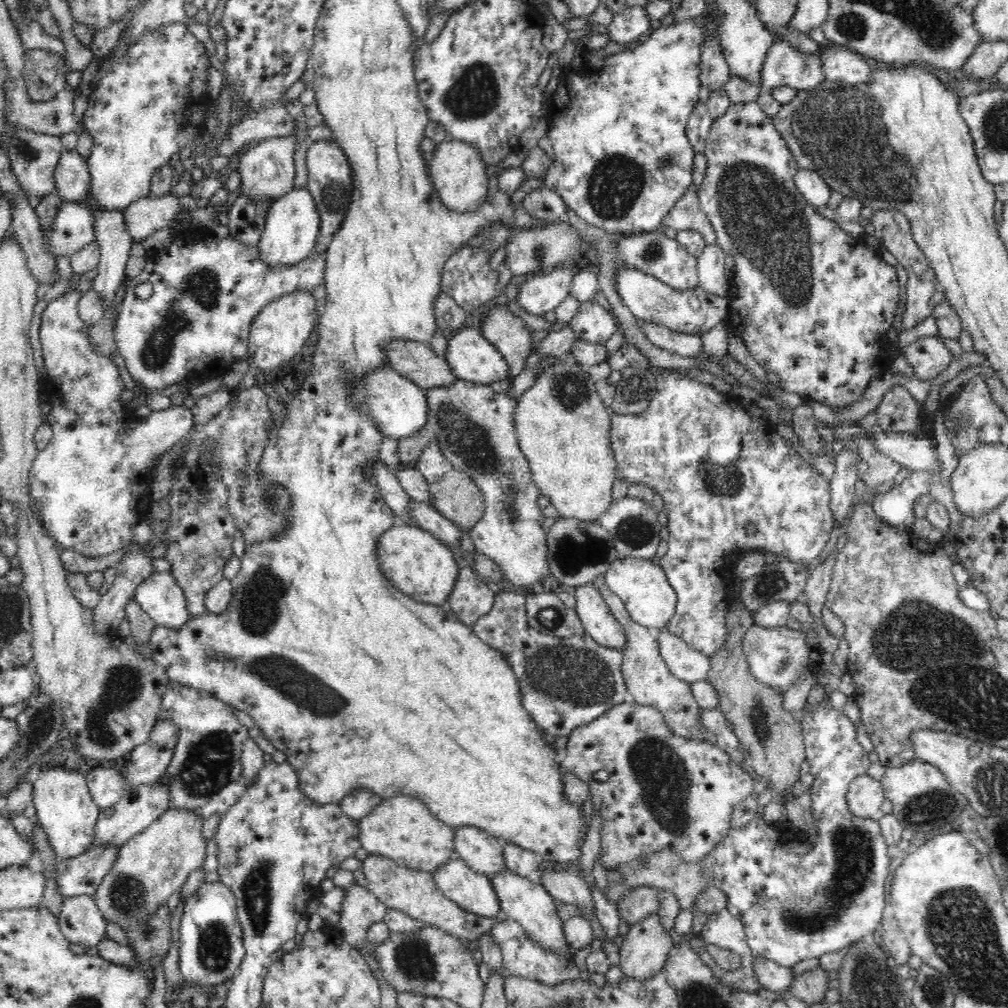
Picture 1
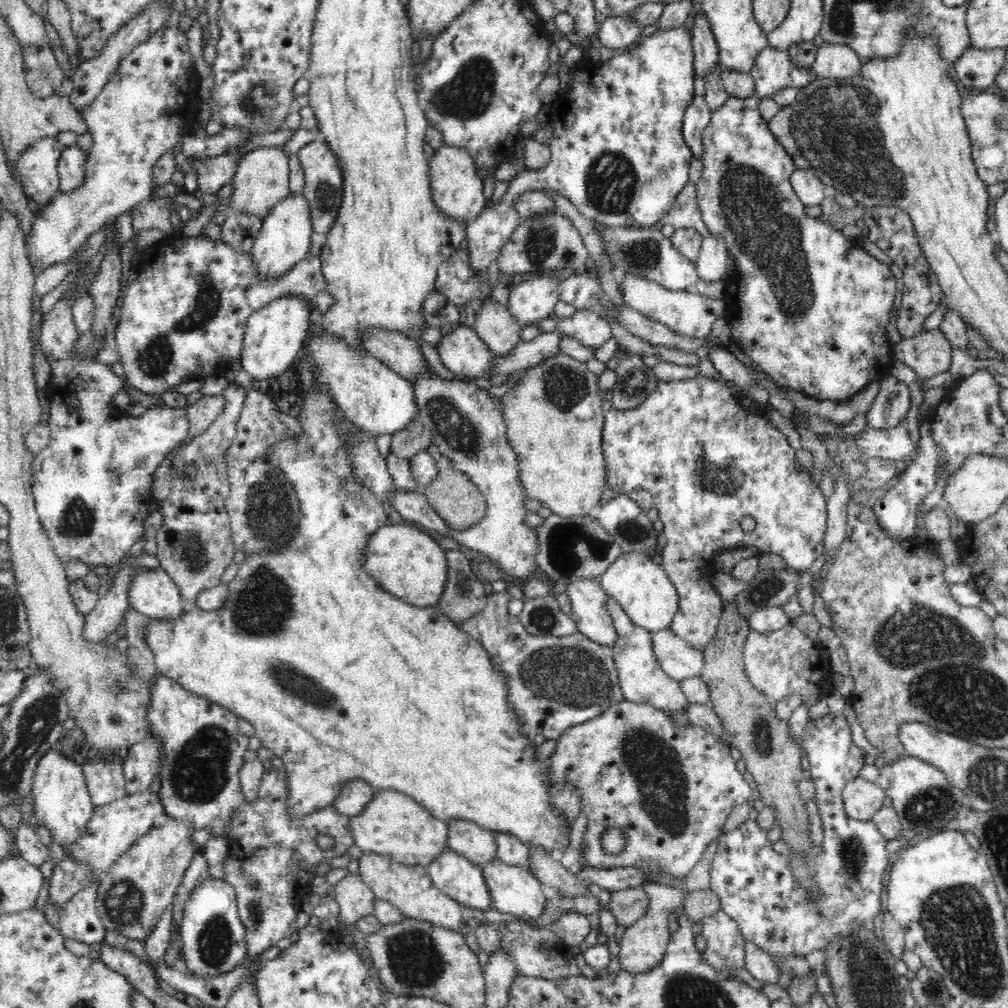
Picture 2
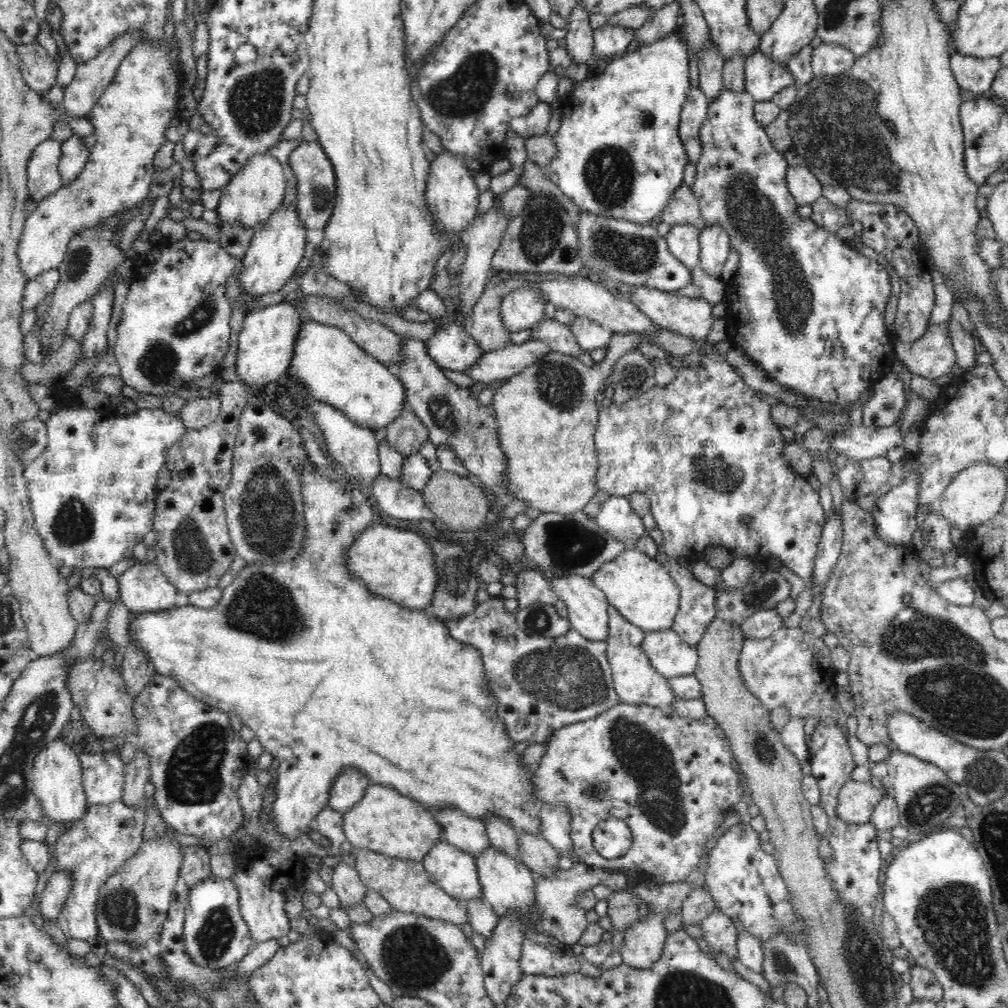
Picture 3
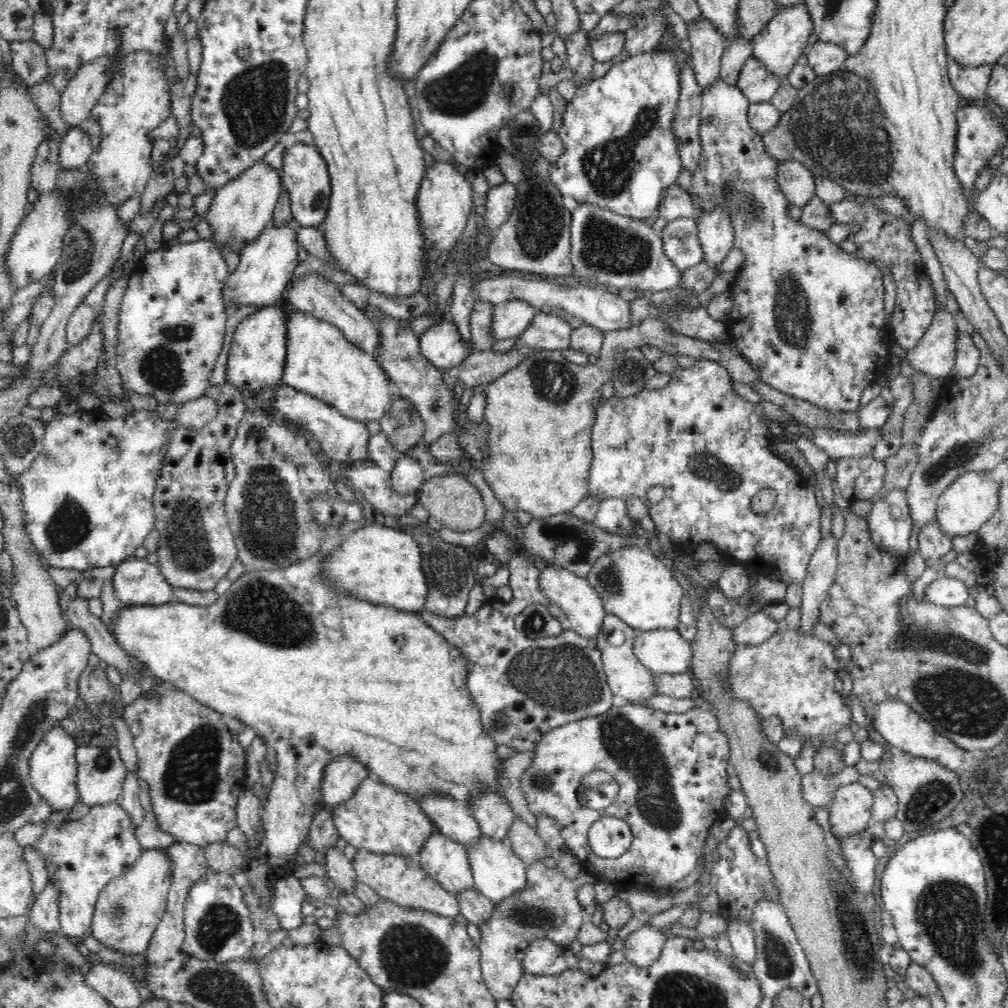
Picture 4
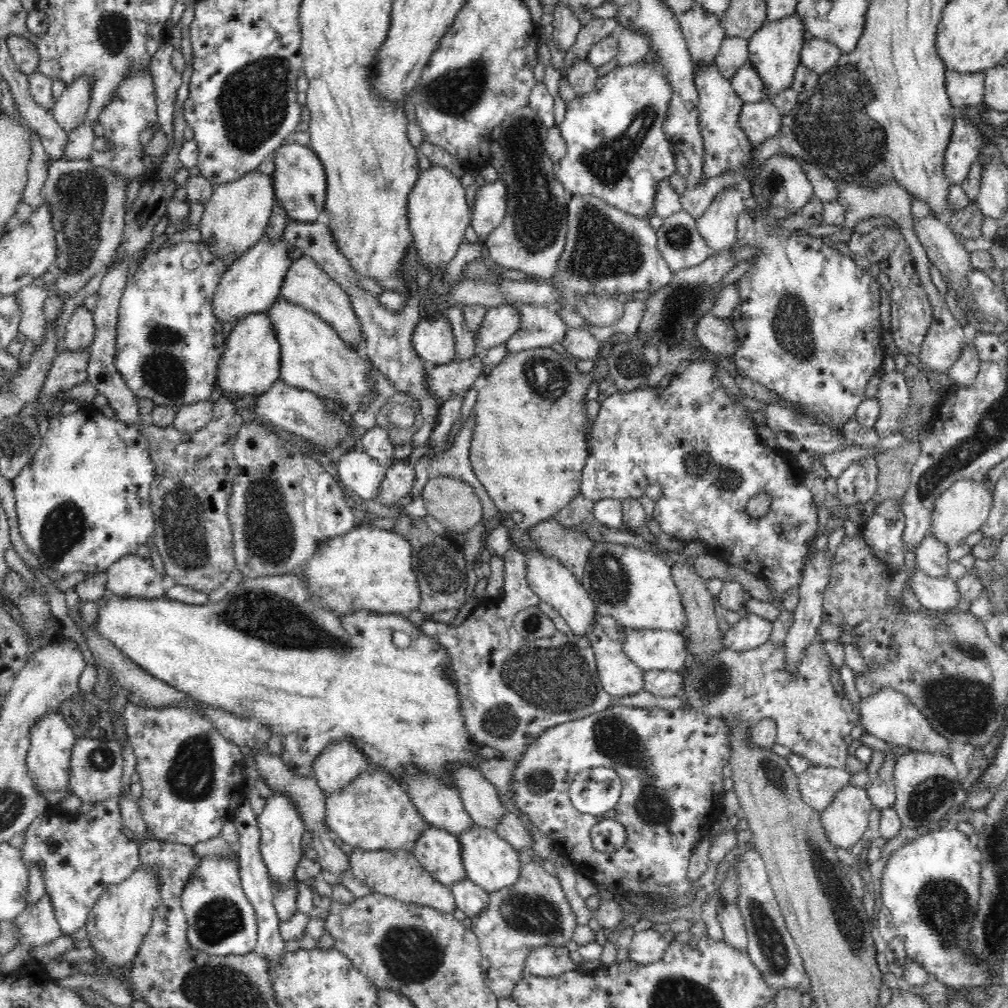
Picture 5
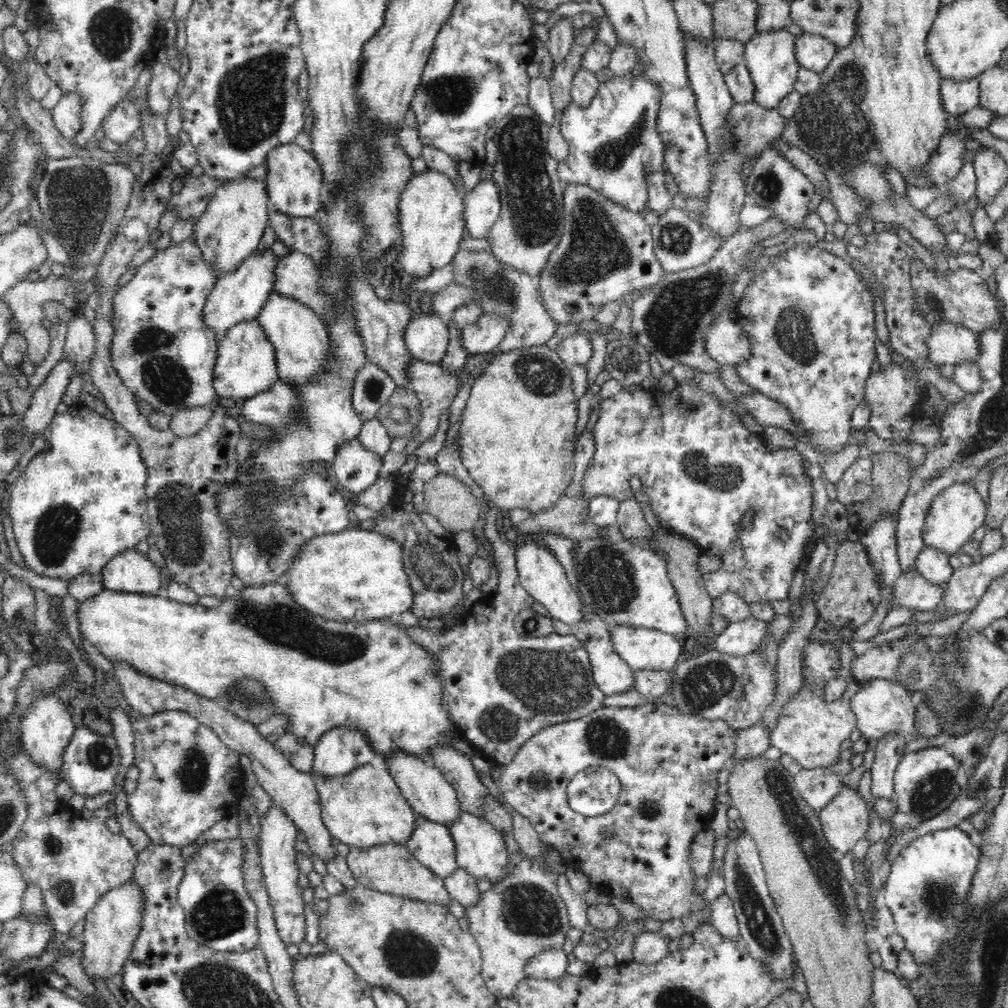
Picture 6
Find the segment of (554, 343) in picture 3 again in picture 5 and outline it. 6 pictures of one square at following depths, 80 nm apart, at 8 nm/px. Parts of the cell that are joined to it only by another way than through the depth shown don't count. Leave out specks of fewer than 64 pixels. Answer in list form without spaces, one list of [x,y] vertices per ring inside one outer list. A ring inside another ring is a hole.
[[[512,304],[521,316],[520,328],[514,332],[506,348],[517,353],[536,347],[552,347],[554,343],[563,344],[569,327],[560,315],[550,307],[532,304]]]

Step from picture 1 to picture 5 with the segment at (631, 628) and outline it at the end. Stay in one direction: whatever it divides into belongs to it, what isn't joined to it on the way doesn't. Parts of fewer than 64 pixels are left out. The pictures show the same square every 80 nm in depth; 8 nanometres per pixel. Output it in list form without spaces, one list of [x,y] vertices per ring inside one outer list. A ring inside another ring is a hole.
[[[598,621],[593,624],[593,627],[585,634],[585,637],[590,641],[590,646],[593,648],[602,688],[608,694],[617,698],[644,691],[644,670],[636,666],[628,658],[628,655],[624,652],[622,641],[612,640]]]

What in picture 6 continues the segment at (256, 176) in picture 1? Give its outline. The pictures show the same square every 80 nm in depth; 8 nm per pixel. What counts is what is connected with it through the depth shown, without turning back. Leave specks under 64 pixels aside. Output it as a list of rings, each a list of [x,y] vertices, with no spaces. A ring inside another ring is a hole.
[[[244,177],[216,188],[205,213],[195,224],[192,236],[202,259],[218,273],[218,279],[239,268],[248,256],[257,252],[270,209],[266,183],[262,180]]]

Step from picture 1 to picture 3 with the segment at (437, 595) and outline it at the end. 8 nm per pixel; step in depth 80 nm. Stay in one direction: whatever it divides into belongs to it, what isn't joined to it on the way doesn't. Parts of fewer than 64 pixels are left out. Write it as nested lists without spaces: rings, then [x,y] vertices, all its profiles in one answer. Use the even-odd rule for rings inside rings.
[[[374,523],[354,538],[354,544],[345,552],[345,559],[345,567],[361,578],[366,588],[376,596],[392,600],[402,608],[430,609],[438,580],[437,568],[434,566],[434,553],[418,529]]]

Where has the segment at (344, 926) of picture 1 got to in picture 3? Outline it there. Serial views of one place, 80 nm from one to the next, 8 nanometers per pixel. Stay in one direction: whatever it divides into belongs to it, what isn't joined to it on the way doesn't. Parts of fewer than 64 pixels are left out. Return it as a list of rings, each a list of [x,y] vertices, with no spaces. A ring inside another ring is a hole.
[[[344,858],[332,869],[333,878],[330,886],[337,893],[340,906],[347,912],[348,907],[363,903],[368,888],[362,883],[355,866],[350,866],[349,861]]]

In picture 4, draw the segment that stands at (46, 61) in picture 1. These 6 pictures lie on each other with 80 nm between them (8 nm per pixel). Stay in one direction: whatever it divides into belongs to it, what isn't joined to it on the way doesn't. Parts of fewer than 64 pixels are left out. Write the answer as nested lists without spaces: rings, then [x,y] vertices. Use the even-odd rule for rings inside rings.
[[[10,41],[11,66],[14,72],[24,79],[29,87],[37,82],[43,81],[48,73],[48,63],[46,63],[45,49],[36,41]]]

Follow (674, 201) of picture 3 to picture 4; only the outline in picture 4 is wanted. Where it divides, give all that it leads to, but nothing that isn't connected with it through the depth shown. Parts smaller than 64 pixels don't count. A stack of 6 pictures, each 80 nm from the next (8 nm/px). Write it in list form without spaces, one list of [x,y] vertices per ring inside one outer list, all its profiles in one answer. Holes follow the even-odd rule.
[[[682,169],[674,185],[670,185],[663,196],[655,217],[673,221],[680,217],[688,217],[698,222],[703,210],[696,210],[690,190],[693,184],[693,174]]]

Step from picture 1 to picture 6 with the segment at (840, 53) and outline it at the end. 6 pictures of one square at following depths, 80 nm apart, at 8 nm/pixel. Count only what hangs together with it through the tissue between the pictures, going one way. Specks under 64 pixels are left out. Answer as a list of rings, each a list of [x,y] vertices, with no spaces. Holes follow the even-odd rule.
[[[803,33],[795,38],[799,66],[821,74],[834,60],[836,45],[820,35]]]

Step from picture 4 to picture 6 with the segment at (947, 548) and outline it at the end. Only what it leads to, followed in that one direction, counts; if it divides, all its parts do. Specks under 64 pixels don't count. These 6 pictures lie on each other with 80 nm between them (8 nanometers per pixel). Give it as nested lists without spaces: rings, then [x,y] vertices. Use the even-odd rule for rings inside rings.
[[[924,546],[922,552],[916,558],[915,568],[931,584],[936,586],[947,584],[953,573],[952,566],[949,563],[950,555],[948,552]]]

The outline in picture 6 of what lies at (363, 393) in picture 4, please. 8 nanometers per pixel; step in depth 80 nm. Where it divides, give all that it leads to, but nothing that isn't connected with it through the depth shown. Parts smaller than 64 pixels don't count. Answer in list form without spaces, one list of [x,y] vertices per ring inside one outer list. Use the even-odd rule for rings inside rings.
[[[274,291],[270,292],[270,298],[266,300],[256,321],[262,325],[268,341],[274,345],[277,371],[282,381],[290,385],[305,383],[325,367],[325,362],[331,353],[330,339],[328,339],[328,327],[316,312]]]

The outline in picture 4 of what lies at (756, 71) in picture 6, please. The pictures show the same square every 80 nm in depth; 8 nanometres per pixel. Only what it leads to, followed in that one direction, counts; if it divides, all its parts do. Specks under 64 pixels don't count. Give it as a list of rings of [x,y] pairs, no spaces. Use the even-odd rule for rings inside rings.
[[[803,2],[796,6],[782,8],[770,19],[762,32],[753,36],[753,58],[758,60],[758,63],[762,63],[767,71],[776,78],[788,82],[788,74],[806,51],[807,40],[812,31],[813,22],[807,6]]]

